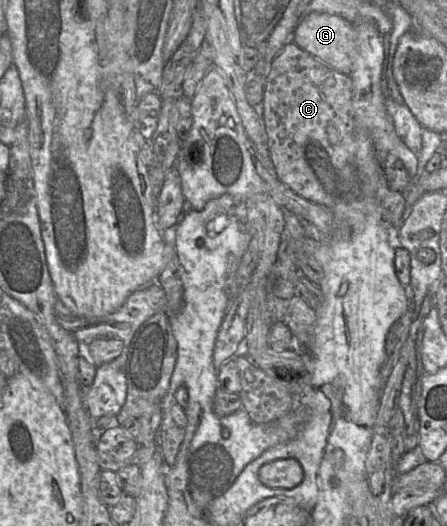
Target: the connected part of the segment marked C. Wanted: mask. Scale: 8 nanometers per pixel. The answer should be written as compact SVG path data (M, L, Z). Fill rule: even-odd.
M294 41L287 42L272 61L265 81L261 103L269 152L277 177L301 197L333 208L359 199L371 199L380 205L383 225L399 228L407 218L403 193L390 188L384 168L375 156L372 140L354 120L352 109L352 81L348 74L341 73L307 51ZM334 124L340 134L340 142L331 144L327 126Z

